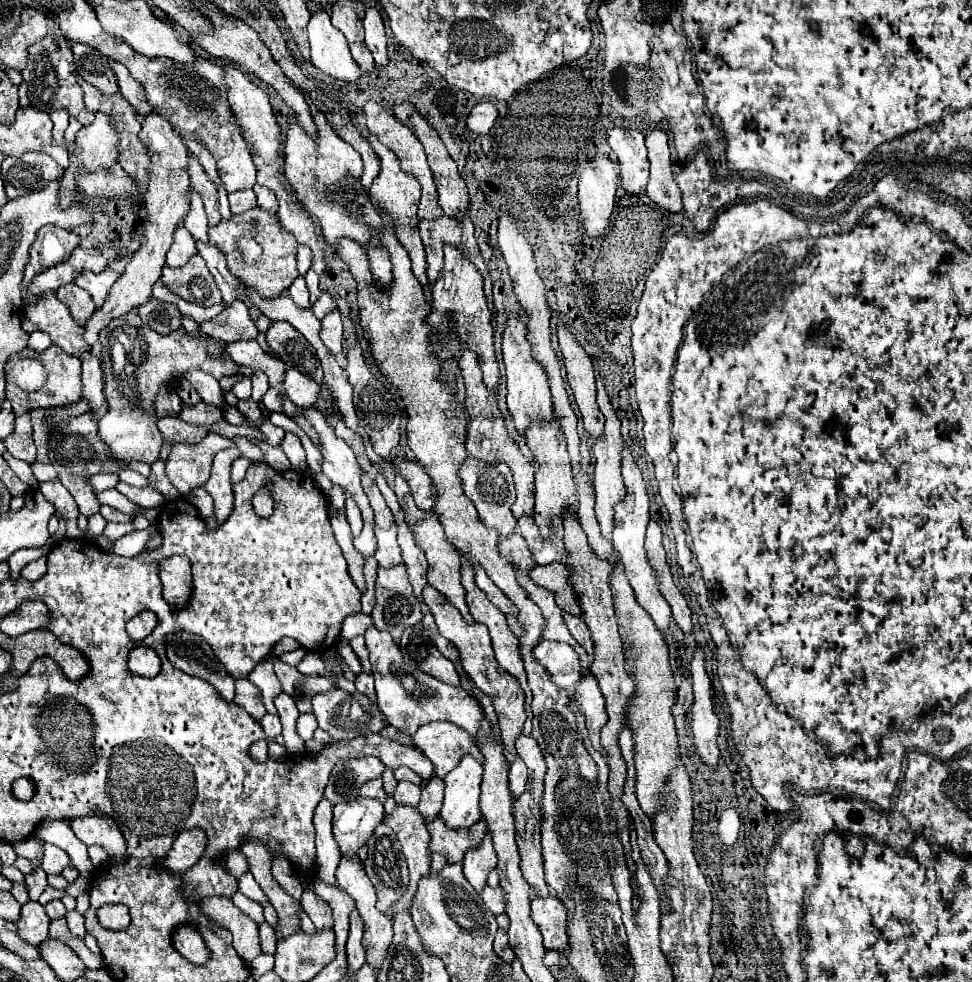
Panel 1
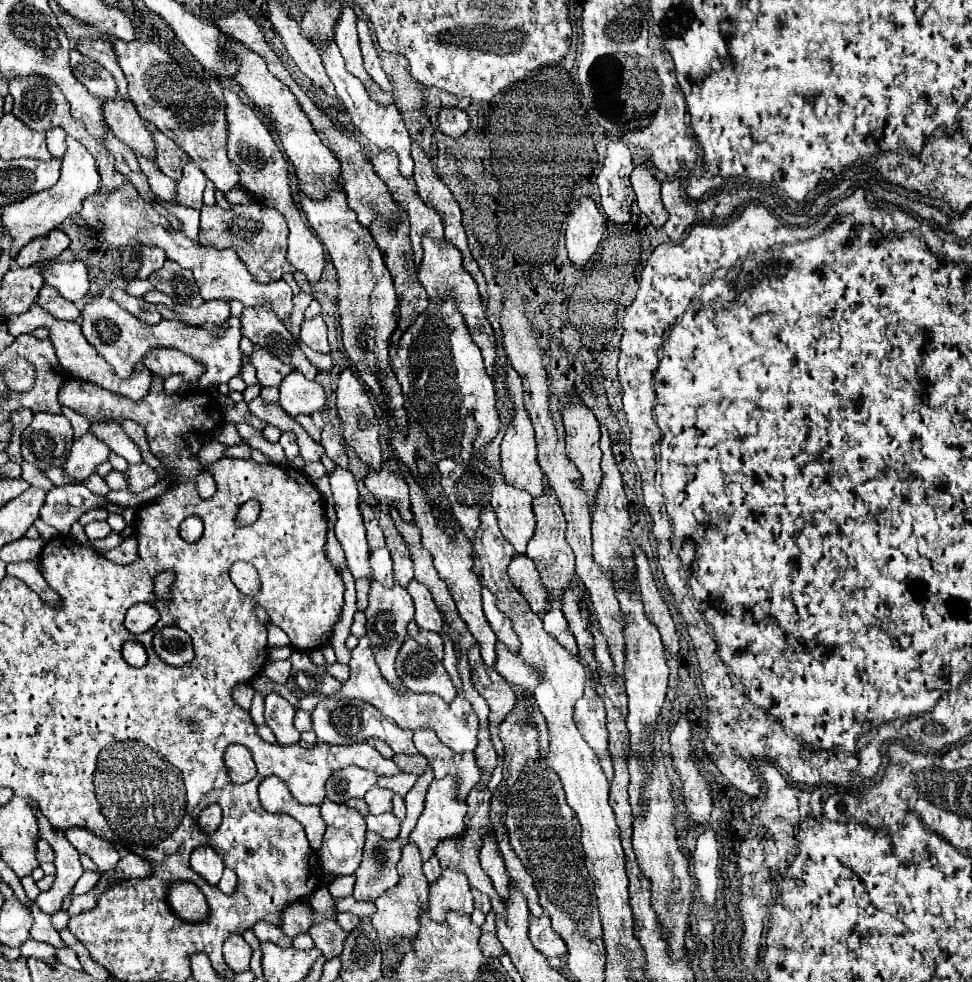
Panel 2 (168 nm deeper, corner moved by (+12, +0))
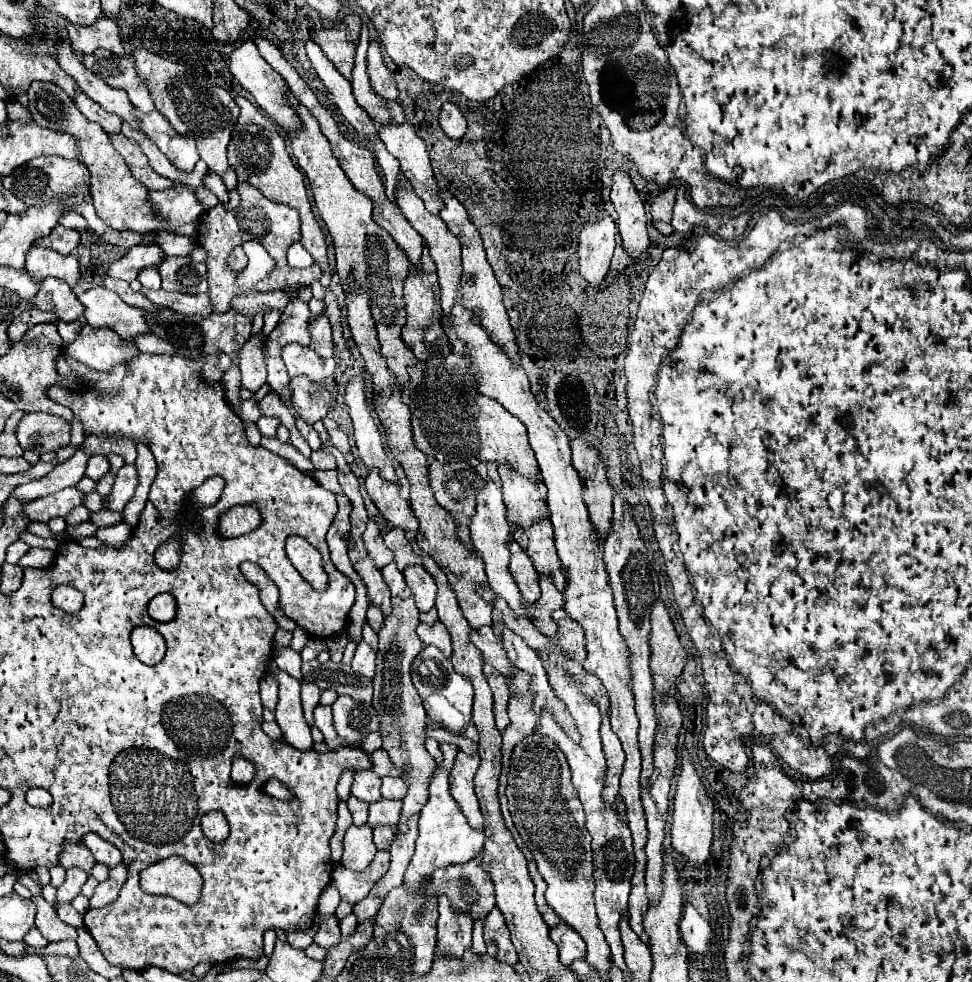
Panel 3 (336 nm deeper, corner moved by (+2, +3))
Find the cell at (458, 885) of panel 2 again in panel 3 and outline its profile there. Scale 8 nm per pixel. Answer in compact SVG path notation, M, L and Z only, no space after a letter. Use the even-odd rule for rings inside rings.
M446 897L438 899L438 957L456 957L460 959L466 949L472 945L472 921L466 915L456 915L450 911Z

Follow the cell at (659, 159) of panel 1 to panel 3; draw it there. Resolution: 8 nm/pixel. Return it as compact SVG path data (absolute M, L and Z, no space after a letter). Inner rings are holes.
M666 187L660 191L660 195L654 199L652 203L652 225L656 227L658 233L662 235L672 235L672 205L674 205L674 195L676 195L676 187Z

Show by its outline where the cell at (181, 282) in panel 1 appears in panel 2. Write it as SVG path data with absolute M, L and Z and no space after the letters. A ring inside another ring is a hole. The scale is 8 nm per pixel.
M168 260L164 268L156 270L150 276L150 282L164 294L168 294L176 304L184 306L202 306L204 300L200 298L200 290L196 288L192 272L180 268L176 262Z

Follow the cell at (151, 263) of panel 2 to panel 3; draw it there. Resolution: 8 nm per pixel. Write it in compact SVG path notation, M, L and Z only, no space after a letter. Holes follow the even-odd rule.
M138 245L134 249L128 249L126 255L118 261L114 261L108 267L108 277L112 279L124 279L124 281L134 281L138 277L138 273L144 267L150 265L160 265L160 261L166 255L162 253L162 249L158 249L158 245Z

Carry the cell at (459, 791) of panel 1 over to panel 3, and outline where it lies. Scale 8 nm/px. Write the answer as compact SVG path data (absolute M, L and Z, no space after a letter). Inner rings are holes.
M440 743L443 761L436 769L432 781L430 781L430 799L420 811L418 819L418 837L416 837L416 853L404 873L404 887L418 891L424 881L432 877L432 871L444 869L448 865L458 865L474 859L482 847L484 847L484 833L478 833L470 829L466 817L462 817L462 811L458 809L456 801L450 797L449 774L459 747L449 743Z

